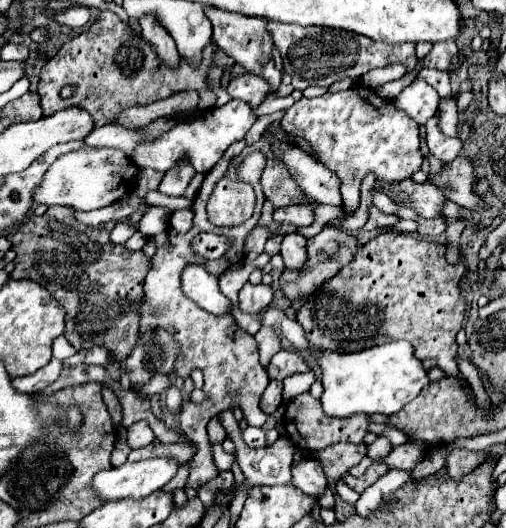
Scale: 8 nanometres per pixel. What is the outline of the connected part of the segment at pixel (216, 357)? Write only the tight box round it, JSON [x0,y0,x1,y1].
[140,141,270,489]

